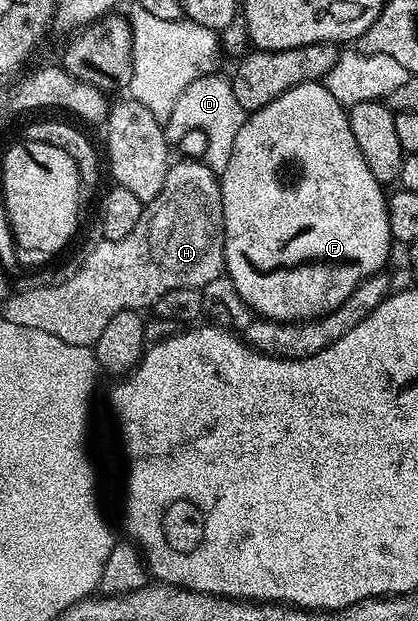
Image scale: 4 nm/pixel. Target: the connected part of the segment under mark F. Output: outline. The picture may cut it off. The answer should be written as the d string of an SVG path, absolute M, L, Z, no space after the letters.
M319 81L313 83L302 83L293 89L289 89L285 93L281 93L281 97L277 97L273 101L269 101L269 105L265 105L260 111L252 111L248 114L247 119L241 125L241 133L237 133L237 141L233 141L233 153L229 157L229 165L221 172L221 186L223 188L223 216L225 217L225 257L227 258L227 266L225 268L226 278L233 281L233 285L241 293L241 297L251 308L256 316L262 317L264 320L275 320L283 323L306 323L307 320L317 320L323 315L329 315L346 302L351 293L358 289L358 286L366 279L373 275L378 275L384 270L383 266L387 263L387 258L391 255L391 246L393 240L391 238L391 230L389 229L389 213L387 212L388 196L385 194L384 184L377 181L377 177L373 177L373 173L369 169L369 165L365 161L365 157L361 153L361 149L357 145L357 137L353 137L353 129L349 125L349 117L347 116L348 108L342 107L337 101L337 97L333 97L333 93L329 93L329 89Z

